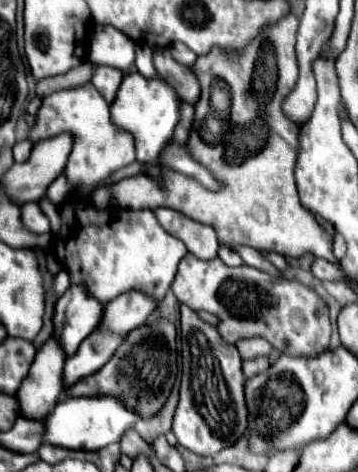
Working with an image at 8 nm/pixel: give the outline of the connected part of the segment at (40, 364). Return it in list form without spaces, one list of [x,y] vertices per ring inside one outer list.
[[[51,337],[37,351],[27,379],[17,391],[21,415],[47,415],[63,393],[63,365],[67,353],[61,343]]]

